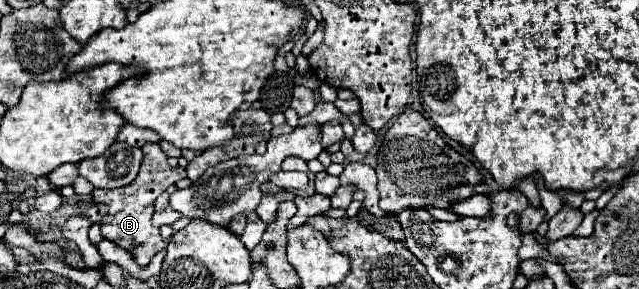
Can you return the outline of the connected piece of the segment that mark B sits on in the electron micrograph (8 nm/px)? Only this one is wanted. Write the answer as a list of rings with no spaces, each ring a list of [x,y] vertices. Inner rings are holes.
[[[145,144],[145,146],[141,146],[141,150],[143,150],[143,166],[141,166],[139,176],[135,178],[135,182],[131,182],[129,186],[123,186],[119,192],[95,190],[91,194],[91,200],[95,204],[107,204],[109,206],[107,214],[101,218],[101,234],[103,234],[103,238],[107,238],[107,240],[115,242],[119,248],[127,250],[141,268],[147,268],[151,258],[159,250],[167,248],[167,242],[159,234],[159,228],[151,224],[151,216],[155,212],[155,200],[171,184],[177,184],[179,180],[187,178],[187,172],[181,166],[171,168],[167,164],[167,156],[159,148],[159,144]]]

